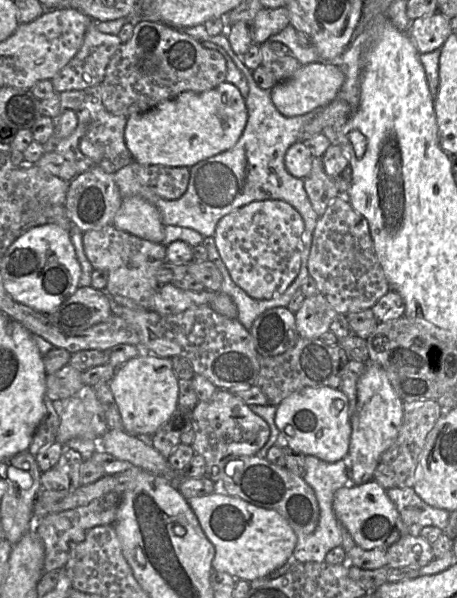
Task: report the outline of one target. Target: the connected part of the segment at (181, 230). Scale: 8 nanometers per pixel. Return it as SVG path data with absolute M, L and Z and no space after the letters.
M224 33L209 36L208 42L222 47L246 77L249 93L245 99L248 113L245 129L232 148L190 168L189 184L181 198L165 200L153 192L141 198L153 204L160 212L162 223L165 226L165 237L161 244L165 247L174 241L186 242L192 248L202 244L204 238L214 236L217 223L222 217L254 201L282 200L299 212L304 222L304 250L301 268L296 279L280 297L270 300L254 299L234 283L227 268L218 268L222 276L221 291L232 298L238 308L237 320L249 331L254 321L265 311L277 307L287 307L295 292L309 277L308 258L313 232L319 216L308 198L304 180L292 176L287 171L284 159L287 149L299 141L299 134L304 125L317 117L324 107L316 108L301 116L283 116L273 104L270 91L258 87L253 79L252 70L243 63L243 56L234 53L228 37Z

